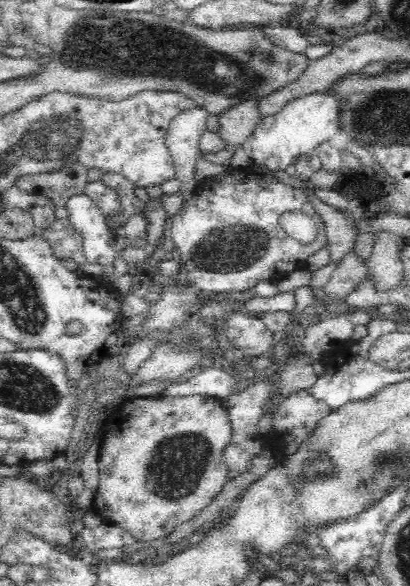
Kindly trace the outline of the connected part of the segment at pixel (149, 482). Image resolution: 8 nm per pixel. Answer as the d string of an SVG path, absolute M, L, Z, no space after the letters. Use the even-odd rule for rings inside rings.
M165 392L150 397L124 397L123 402L108 415L106 423L104 423L99 431L99 435L102 437L98 451L99 485L95 491L94 500L89 511L100 518L102 524L119 525L122 529L125 529L138 539L143 539L143 541L168 536L177 525L192 519L222 489L225 480L231 474L229 467L222 457L222 449L224 449L224 445L229 441L231 435L230 420L228 419L224 404L211 397L198 394L166 394Z

